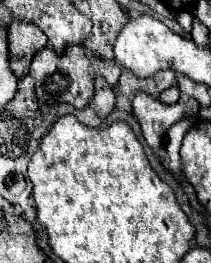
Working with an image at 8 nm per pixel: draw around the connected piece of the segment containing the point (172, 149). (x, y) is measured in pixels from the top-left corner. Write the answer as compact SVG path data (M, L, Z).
M181 119L177 123L171 125L171 129L167 131L167 153L169 153L169 171L175 175L175 179L183 179L181 175L181 161L179 161L179 147L181 147L181 141L187 133L187 129L193 125L195 121L191 119Z

